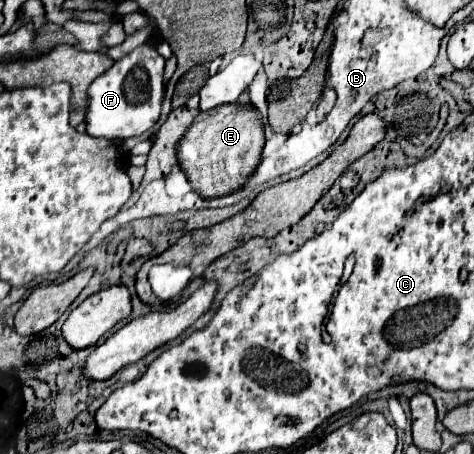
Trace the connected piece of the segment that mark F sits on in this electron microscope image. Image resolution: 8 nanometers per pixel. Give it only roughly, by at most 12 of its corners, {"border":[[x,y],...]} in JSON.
{"border":[[134,48],[98,76],[86,132],[148,132],[164,100],[164,58]]}

